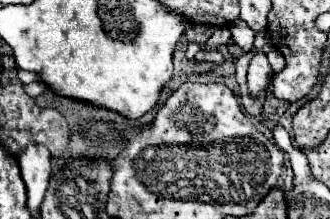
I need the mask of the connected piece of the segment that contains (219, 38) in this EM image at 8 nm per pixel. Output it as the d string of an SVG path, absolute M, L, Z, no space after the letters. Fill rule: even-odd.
M217 28L217 30L213 32L213 36L207 40L205 50L207 50L207 52L215 52L219 46L227 46L229 40L231 40L229 28Z

